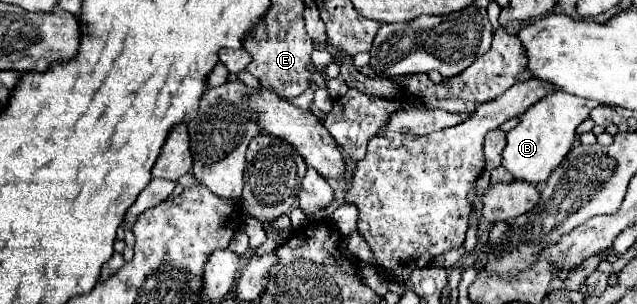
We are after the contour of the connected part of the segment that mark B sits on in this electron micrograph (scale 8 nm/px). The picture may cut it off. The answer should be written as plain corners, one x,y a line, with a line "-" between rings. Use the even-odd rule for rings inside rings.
555,91
535,103
521,115
521,123
507,133
507,147
503,151
501,165
513,175
517,181
531,181
531,183
545,183
551,171
563,161
563,157
571,151
575,129
581,121
589,117
589,111
597,107
595,101

